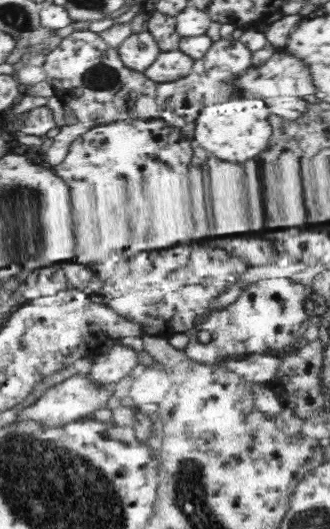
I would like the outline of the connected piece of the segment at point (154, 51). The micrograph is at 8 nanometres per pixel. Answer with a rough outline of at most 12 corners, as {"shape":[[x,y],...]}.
{"shape":[[141,26],[117,47],[130,69],[159,58],[156,38]]}

